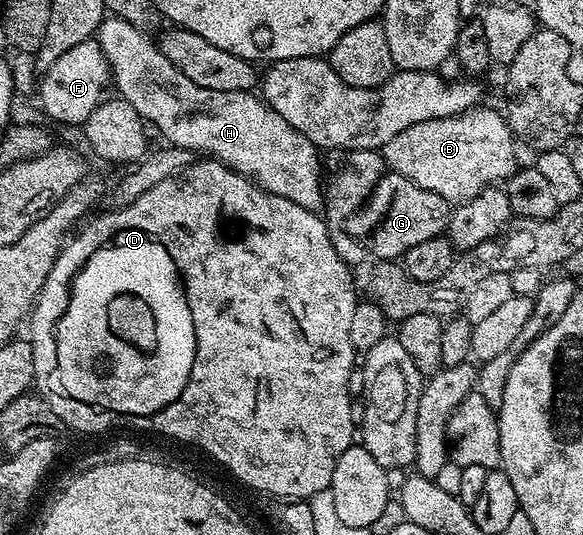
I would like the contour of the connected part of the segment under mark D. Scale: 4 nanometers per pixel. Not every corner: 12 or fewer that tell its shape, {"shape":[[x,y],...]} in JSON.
{"shape":[[194,160],[62,248],[65,305],[185,305],[185,425],[308,499],[359,296],[314,210]]}

